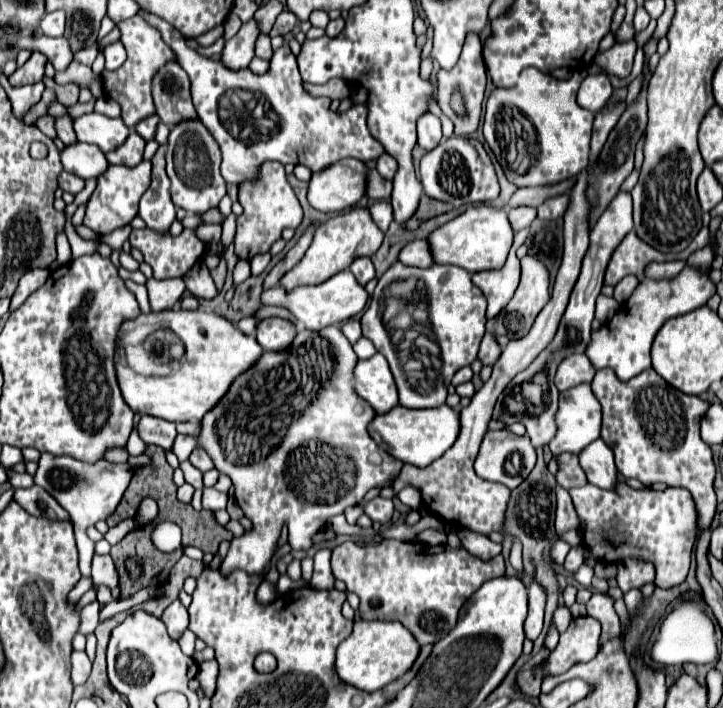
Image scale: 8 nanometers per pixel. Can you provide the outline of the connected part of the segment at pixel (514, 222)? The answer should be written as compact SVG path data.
M521 206L521 208L509 210L507 216L509 216L509 222L513 226L513 232L519 232L519 230L527 228L533 222L533 218L537 216L537 210L529 208L529 206Z

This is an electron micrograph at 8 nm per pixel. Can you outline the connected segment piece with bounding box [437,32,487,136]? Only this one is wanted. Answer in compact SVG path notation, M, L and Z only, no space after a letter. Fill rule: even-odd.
M475 32L467 34L459 62L455 64L453 70L439 70L437 84L439 84L439 106L453 120L455 134L457 136L473 134L477 130L477 126L479 126L479 116L481 116L481 106L483 106L483 96L485 96L485 86L487 86L487 70L485 70L483 56L481 56L479 34L475 34ZM455 92L461 92L461 96L463 96L463 106L465 106L465 114L463 116L455 114L453 108L451 108L451 96Z

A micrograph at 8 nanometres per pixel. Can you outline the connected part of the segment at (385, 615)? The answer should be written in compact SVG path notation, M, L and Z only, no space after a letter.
M347 540L337 548L333 548L331 572L337 580L343 580L347 584L349 592L355 592L361 598L359 612L363 620L397 620L409 632L413 632L413 636L421 646L425 646L425 644L435 644L447 636L447 632L457 622L459 608L483 582L505 576L505 560L503 556L481 560L469 554L465 548L449 548L447 544L429 546L425 542L383 540L373 546L359 546Z

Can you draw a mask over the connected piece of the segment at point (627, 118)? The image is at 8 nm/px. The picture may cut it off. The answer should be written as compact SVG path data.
M645 58L645 66L643 66L643 86L641 86L641 92L639 96L627 106L627 110L621 114L617 126L611 130L609 134L609 140L607 144L603 146L601 154L599 154L599 160L595 164L595 170L591 172L591 188L589 188L589 200L593 204L591 208L591 226L597 222L597 218L601 216L601 212L607 208L607 204L615 198L615 194L619 192L619 186L623 184L623 180L633 172L633 156L635 156L635 146L637 142L641 140L643 132L645 132L645 126L647 126L647 80L651 76L649 72L649 64L647 64L647 58Z

